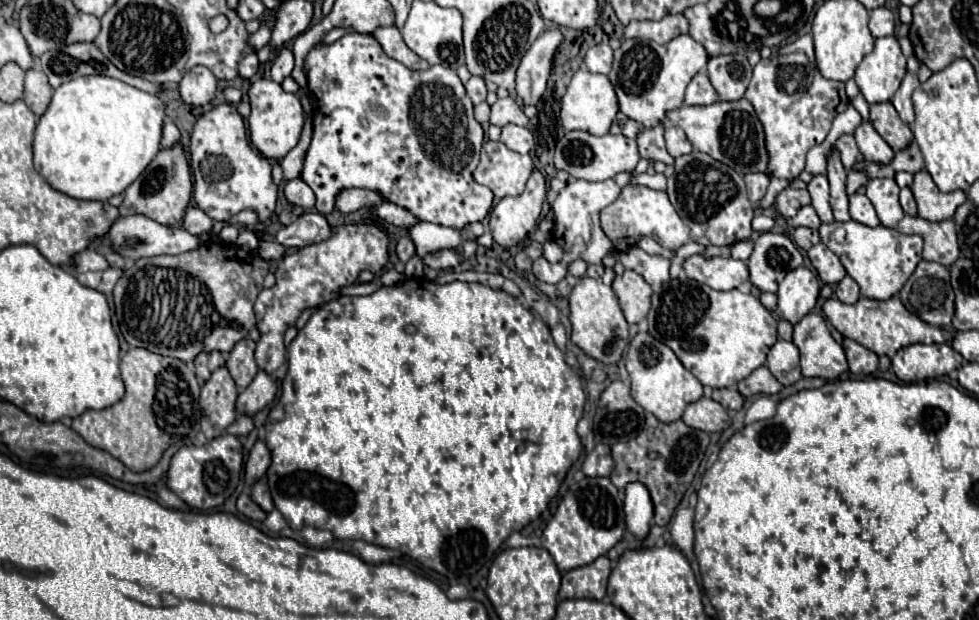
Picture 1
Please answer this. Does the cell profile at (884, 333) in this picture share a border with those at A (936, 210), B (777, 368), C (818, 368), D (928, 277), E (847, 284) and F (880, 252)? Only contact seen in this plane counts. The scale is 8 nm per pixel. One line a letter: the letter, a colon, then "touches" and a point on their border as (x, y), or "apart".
A: apart
B: apart
C: touches (825, 319)
D: touches (918, 315)
E: touches (844, 302)
F: touches (879, 299)

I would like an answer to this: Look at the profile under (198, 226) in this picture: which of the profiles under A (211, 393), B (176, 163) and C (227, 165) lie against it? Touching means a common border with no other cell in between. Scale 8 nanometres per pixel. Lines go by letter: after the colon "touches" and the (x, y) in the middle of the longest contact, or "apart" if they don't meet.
A: apart
B: touches (184, 214)
C: touches (203, 211)

